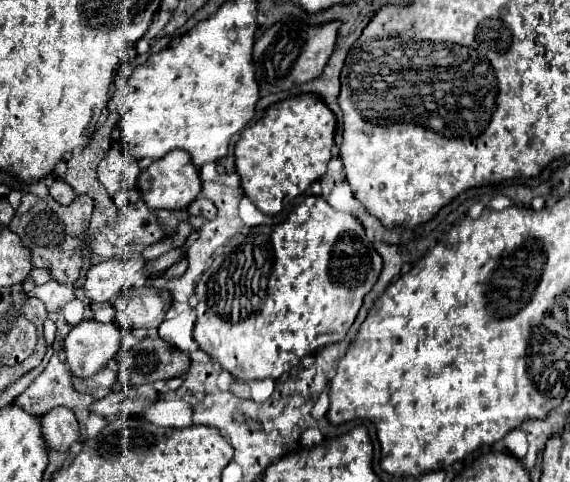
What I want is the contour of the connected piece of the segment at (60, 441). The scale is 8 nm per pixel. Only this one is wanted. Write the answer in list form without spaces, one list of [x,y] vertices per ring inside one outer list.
[[[52,409],[42,417],[42,433],[46,445],[56,451],[70,451],[70,447],[80,441],[80,425],[70,413],[70,409]]]

